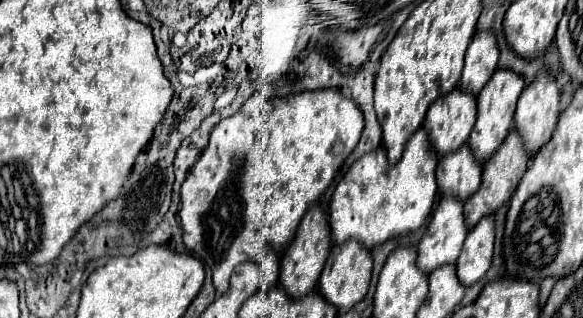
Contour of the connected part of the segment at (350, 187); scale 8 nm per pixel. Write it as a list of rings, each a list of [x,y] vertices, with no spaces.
[[[419,129],[411,141],[407,141],[401,161],[393,167],[389,167],[383,147],[355,161],[331,197],[329,225],[333,243],[341,245],[343,241],[355,239],[363,247],[371,249],[385,243],[387,239],[393,239],[395,235],[417,231],[427,221],[435,201],[435,165],[437,157],[429,149],[425,129]]]

